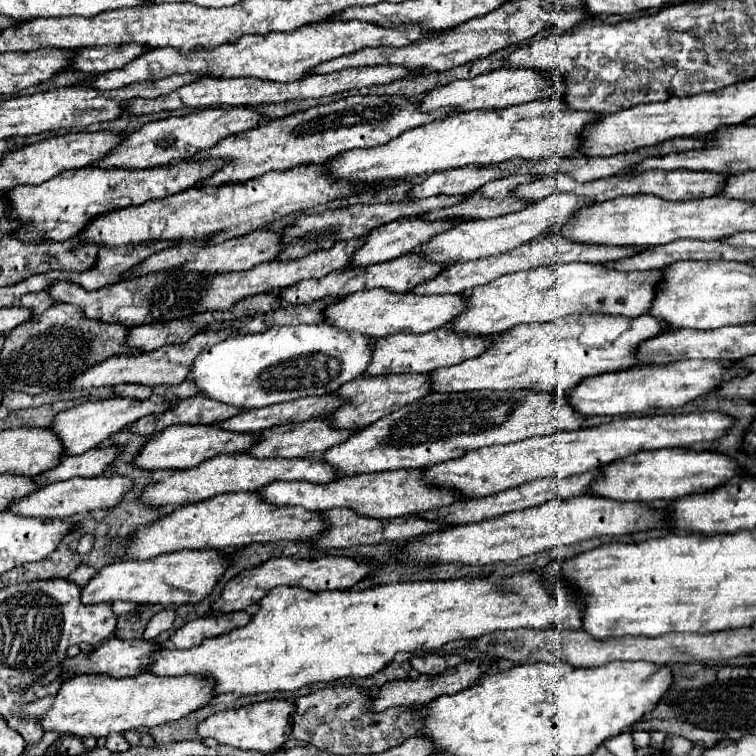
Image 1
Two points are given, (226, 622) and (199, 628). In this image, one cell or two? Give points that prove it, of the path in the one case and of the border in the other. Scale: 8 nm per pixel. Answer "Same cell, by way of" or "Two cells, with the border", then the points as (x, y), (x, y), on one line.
Same cell, by way of (216, 629)

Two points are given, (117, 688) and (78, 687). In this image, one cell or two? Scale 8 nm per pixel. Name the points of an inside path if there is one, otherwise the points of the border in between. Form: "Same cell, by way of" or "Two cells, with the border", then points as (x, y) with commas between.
Same cell, by way of (97, 687)

